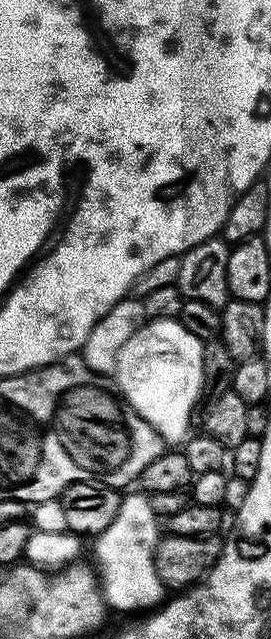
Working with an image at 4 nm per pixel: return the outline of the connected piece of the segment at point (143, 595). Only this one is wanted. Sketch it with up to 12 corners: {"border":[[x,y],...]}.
{"border":[[127,493],[94,542],[101,589],[115,610],[164,601],[155,567],[159,520]]}

